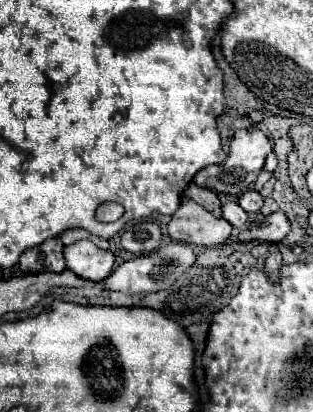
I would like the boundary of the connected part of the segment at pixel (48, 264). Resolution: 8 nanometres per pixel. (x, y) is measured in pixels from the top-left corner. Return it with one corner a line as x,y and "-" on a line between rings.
50,238
40,246
34,246
22,254
22,270
24,272
56,272
60,274
66,268
66,260
62,254
64,244
60,238

